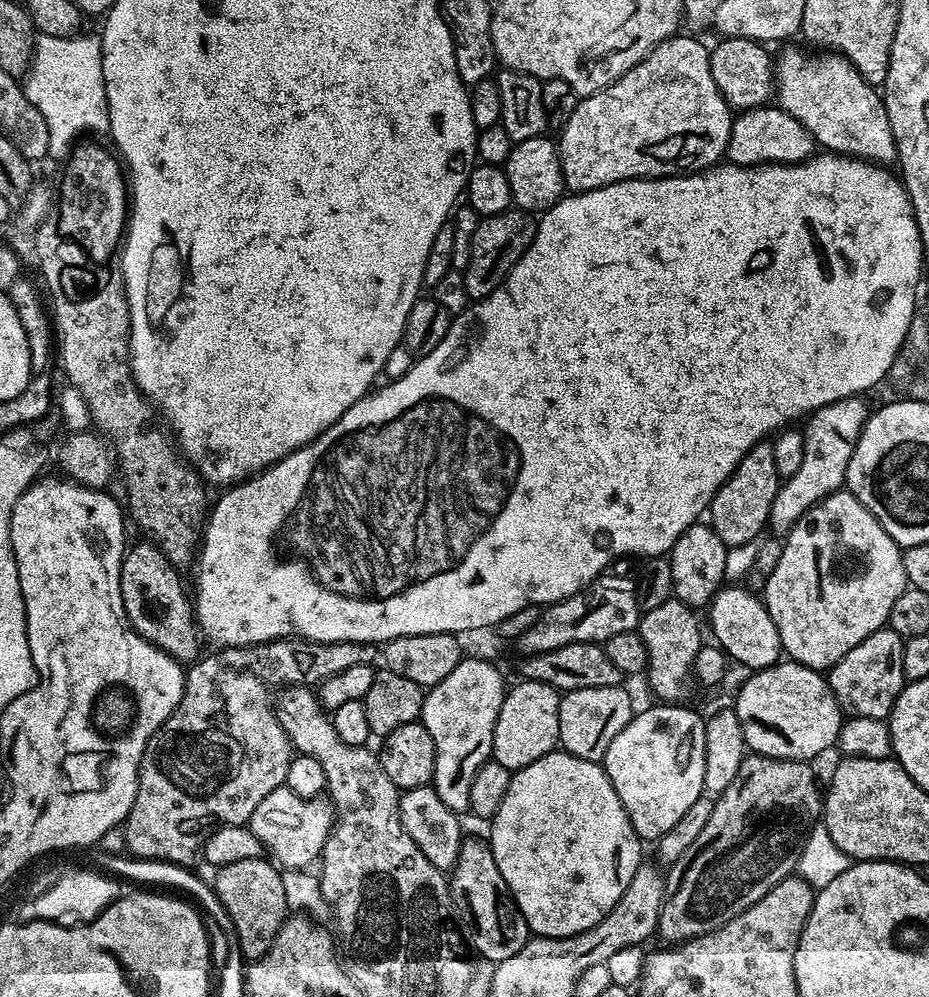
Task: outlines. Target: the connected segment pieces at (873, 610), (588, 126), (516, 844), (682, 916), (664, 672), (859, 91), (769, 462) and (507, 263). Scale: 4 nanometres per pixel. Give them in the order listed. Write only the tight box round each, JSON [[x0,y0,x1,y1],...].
[[762,490,908,670],[558,36,733,194],[490,750,642,936],[656,755,822,946],[638,597,704,704],[774,52,896,166],[710,442,781,548],[462,206,537,301]]

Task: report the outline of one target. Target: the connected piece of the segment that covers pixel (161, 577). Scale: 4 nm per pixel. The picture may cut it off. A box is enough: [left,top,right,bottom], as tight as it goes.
[119,541,200,662]

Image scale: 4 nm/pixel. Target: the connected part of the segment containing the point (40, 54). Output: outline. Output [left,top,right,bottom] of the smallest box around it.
[22,34,108,161]

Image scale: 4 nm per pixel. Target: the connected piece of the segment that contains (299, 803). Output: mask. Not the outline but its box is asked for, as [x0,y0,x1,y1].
[250,786,333,869]

